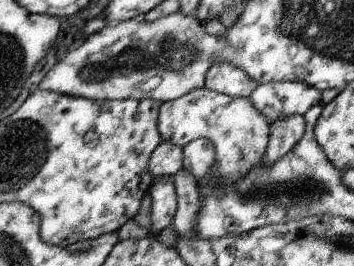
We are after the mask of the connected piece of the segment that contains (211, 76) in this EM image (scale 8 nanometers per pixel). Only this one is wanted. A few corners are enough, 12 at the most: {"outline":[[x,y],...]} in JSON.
{"outline":[[221,62],[205,86],[219,94],[248,98],[256,89],[241,68]]}

